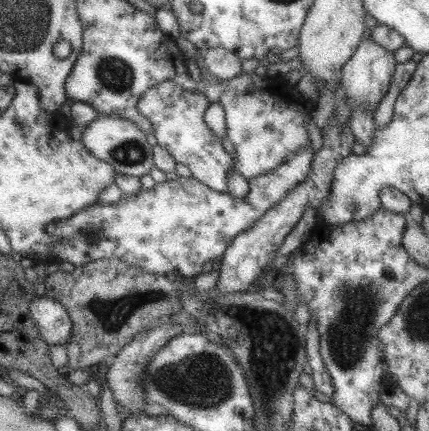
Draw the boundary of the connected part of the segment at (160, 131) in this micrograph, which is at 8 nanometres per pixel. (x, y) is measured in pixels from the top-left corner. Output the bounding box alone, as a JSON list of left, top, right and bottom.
[137,79,235,193]

